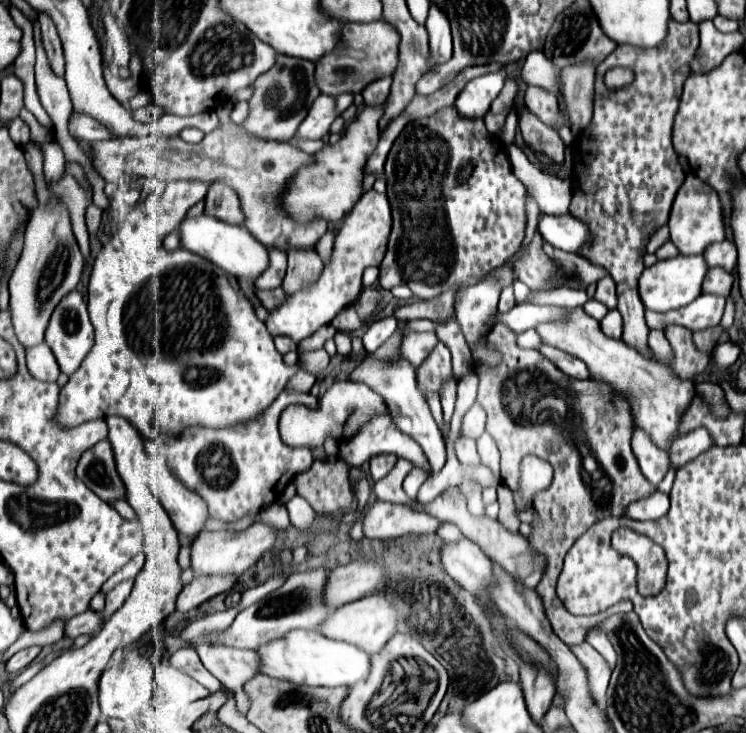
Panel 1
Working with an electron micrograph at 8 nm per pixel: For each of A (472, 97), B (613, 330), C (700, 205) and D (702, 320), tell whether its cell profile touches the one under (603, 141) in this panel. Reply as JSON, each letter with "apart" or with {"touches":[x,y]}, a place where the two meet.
{"A":"apart","B":{"touches":[622,322]},"C":{"touches":[674,198]},"D":{"touches":[645,320]}}

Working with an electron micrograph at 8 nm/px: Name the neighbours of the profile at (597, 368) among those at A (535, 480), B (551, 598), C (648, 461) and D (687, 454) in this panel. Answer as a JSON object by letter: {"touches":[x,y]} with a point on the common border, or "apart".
{"A":"apart","B":{"touches":[619,394]},"C":{"touches":[650,437]},"D":{"touches":[671,443]}}

